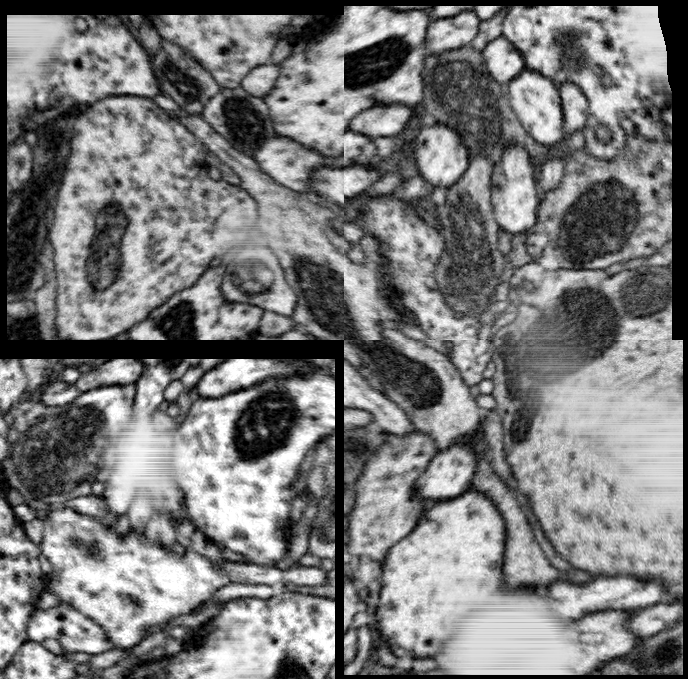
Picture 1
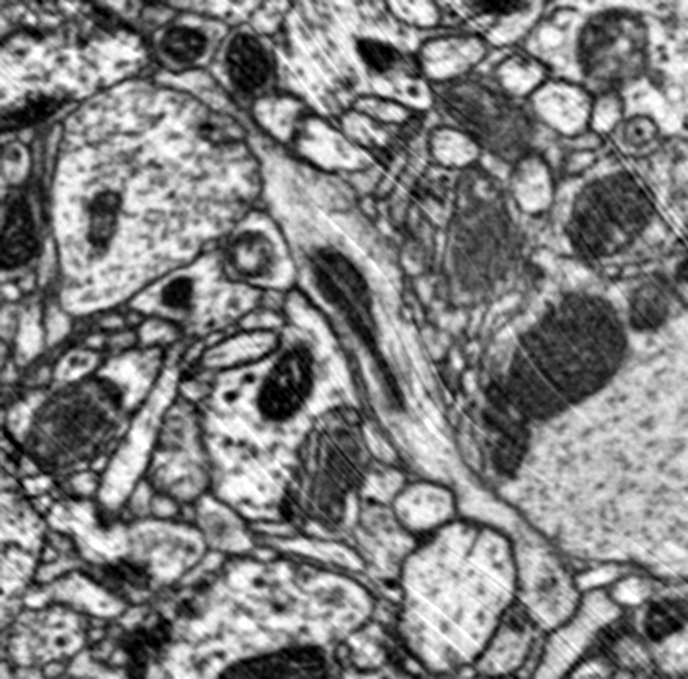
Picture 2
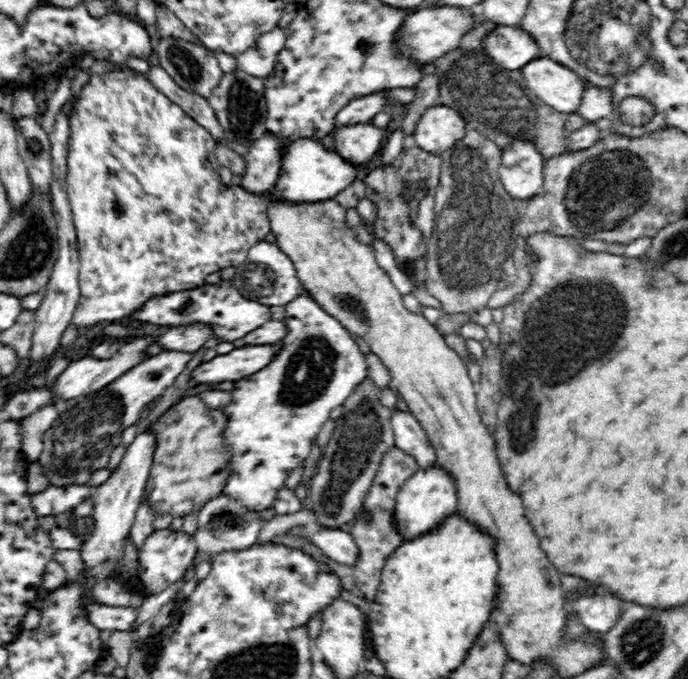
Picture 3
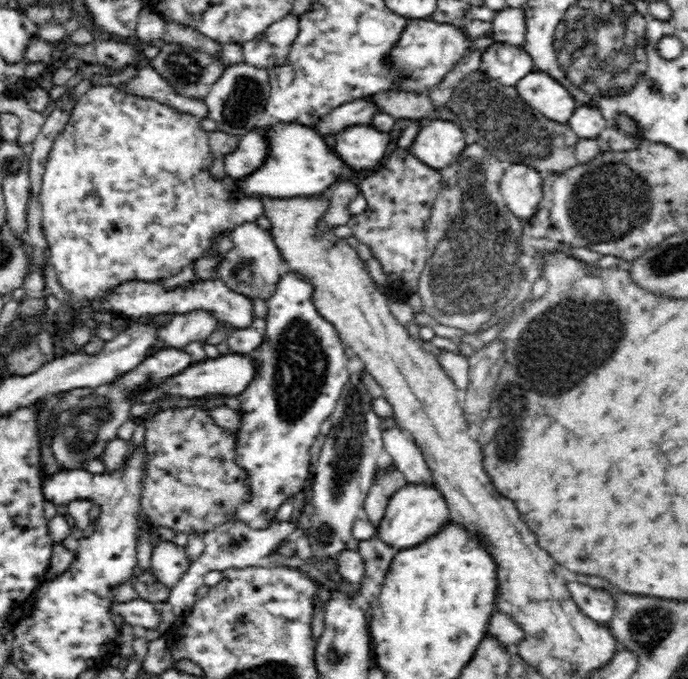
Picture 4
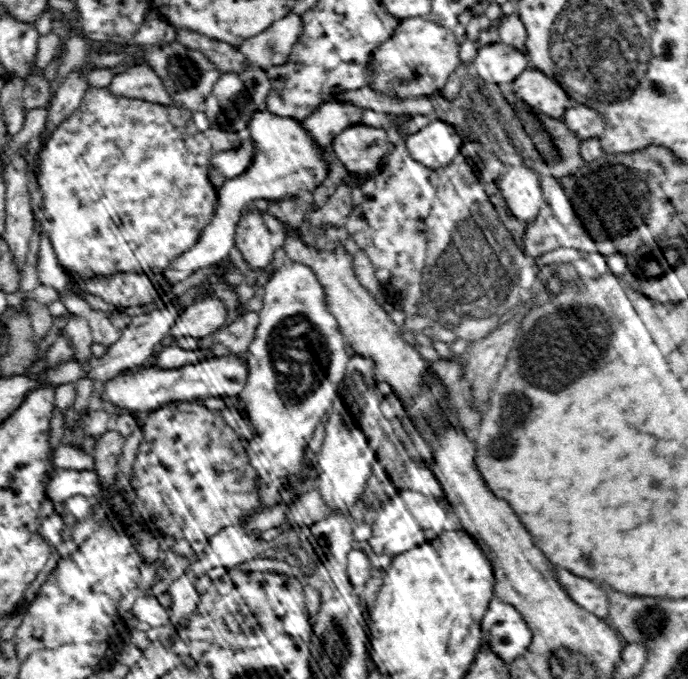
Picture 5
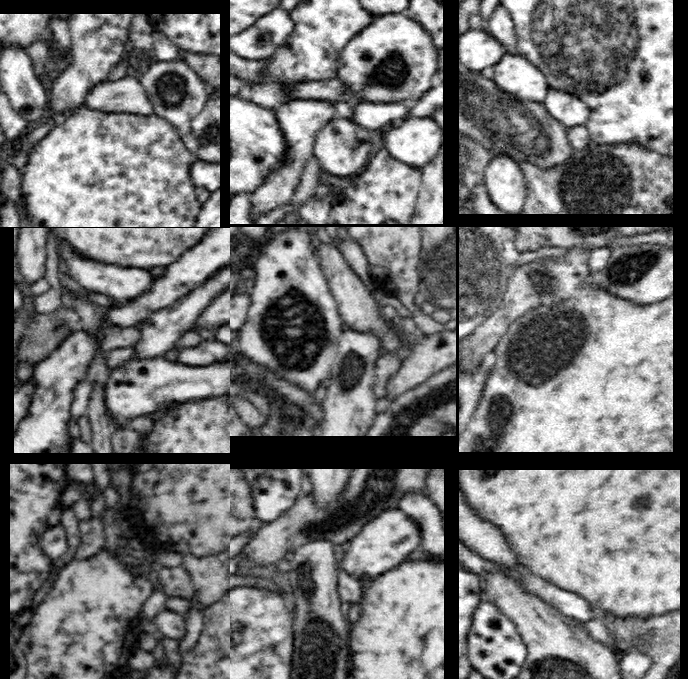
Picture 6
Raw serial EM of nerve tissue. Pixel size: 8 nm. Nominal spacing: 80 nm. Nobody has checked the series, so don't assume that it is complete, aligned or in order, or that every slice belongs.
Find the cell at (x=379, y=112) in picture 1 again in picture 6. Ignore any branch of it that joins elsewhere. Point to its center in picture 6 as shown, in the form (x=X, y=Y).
(x=300, y=120)

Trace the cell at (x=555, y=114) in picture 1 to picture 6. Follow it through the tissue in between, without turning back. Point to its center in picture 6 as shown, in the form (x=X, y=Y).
(x=512, y=74)

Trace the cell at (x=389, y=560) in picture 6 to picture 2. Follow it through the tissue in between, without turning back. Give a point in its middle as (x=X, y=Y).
(x=430, y=504)

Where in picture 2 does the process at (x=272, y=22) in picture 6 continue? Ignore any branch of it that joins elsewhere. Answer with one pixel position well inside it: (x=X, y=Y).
(x=269, y=18)

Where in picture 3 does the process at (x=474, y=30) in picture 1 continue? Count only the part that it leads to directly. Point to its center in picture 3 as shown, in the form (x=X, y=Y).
(x=429, y=34)

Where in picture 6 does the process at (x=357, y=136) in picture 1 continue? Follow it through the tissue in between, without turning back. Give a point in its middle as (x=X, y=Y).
(x=343, y=148)

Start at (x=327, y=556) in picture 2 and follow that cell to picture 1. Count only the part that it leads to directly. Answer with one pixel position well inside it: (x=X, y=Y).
(x=119, y=582)

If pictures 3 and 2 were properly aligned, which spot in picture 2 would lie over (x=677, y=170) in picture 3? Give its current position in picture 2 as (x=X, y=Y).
(x=677, y=194)

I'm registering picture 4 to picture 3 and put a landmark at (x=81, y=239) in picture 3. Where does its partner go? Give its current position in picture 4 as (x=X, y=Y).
(x=52, y=244)

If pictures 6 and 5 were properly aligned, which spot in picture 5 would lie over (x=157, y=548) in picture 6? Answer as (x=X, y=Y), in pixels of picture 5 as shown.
(x=148, y=538)

